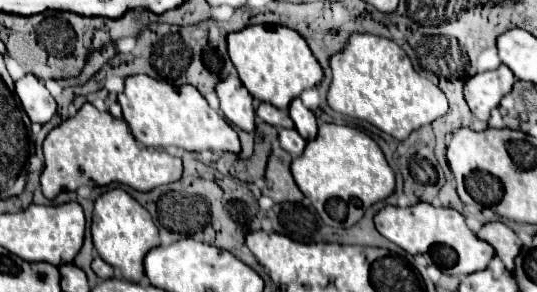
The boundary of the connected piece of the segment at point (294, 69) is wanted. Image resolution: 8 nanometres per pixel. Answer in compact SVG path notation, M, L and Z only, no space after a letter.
M249 26L229 34L229 56L239 72L243 86L261 102L269 102L281 110L289 106L303 90L313 88L323 78L323 68L309 52L309 46L297 32L285 26Z

